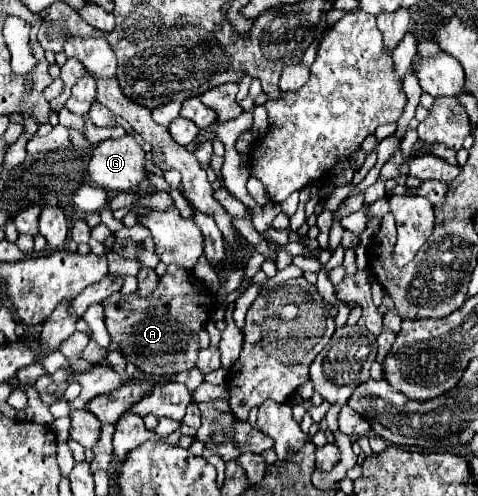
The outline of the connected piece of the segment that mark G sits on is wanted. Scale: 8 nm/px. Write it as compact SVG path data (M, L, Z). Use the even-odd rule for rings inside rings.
M131 138L103 140L89 158L91 180L109 192L127 192L145 180L145 152Z

